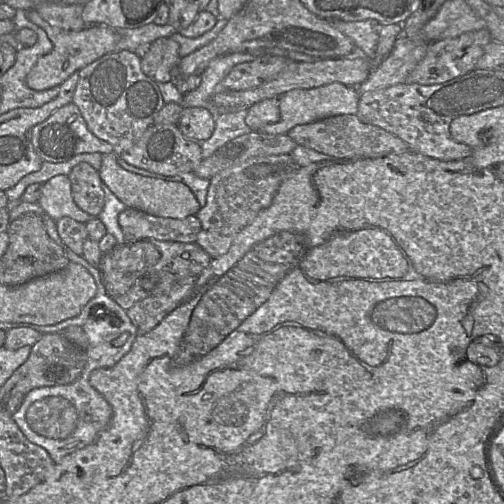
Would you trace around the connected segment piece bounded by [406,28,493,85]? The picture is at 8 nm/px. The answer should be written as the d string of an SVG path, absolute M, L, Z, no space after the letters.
M489 31L465 32L455 38L447 38L429 43L426 55L410 72L406 82L422 85L440 84L463 76L476 69L477 62L483 56L485 48L492 42Z

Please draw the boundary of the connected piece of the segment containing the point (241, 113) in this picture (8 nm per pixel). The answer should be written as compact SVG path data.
M247 109L229 111L216 115L216 124L212 136L201 142L202 157L211 156L216 150L234 138L251 131L246 124Z

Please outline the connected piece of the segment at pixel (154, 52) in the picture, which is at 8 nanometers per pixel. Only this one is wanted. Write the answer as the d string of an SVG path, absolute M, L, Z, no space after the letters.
M171 37L154 40L149 51L141 58L142 72L156 83L171 80L172 68L179 64L179 45Z

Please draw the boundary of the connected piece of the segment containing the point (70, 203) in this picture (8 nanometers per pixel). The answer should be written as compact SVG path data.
M60 174L45 182L38 203L55 221L70 217L85 224L92 218L75 204L68 175Z

